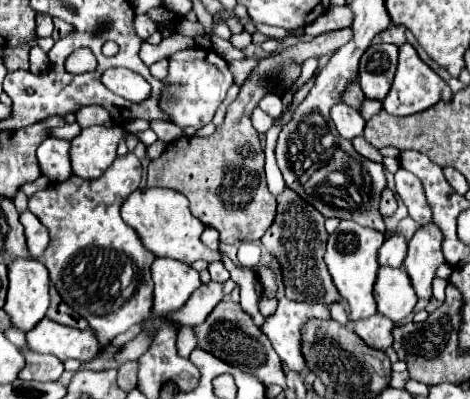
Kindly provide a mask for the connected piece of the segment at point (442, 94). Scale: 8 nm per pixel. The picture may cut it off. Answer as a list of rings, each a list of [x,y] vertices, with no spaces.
[[[404,44],[400,48],[400,60],[398,60],[398,70],[396,70],[392,90],[388,92],[388,96],[384,100],[384,110],[394,116],[410,116],[410,114],[428,110],[430,106],[438,104],[440,100],[450,100],[450,98],[452,98],[450,86],[428,64],[424,64],[420,60],[420,56],[412,44]]]

